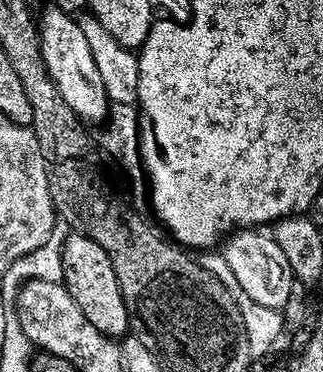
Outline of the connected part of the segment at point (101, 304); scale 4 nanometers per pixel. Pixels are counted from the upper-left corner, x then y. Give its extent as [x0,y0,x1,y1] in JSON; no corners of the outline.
[62,234,132,338]

